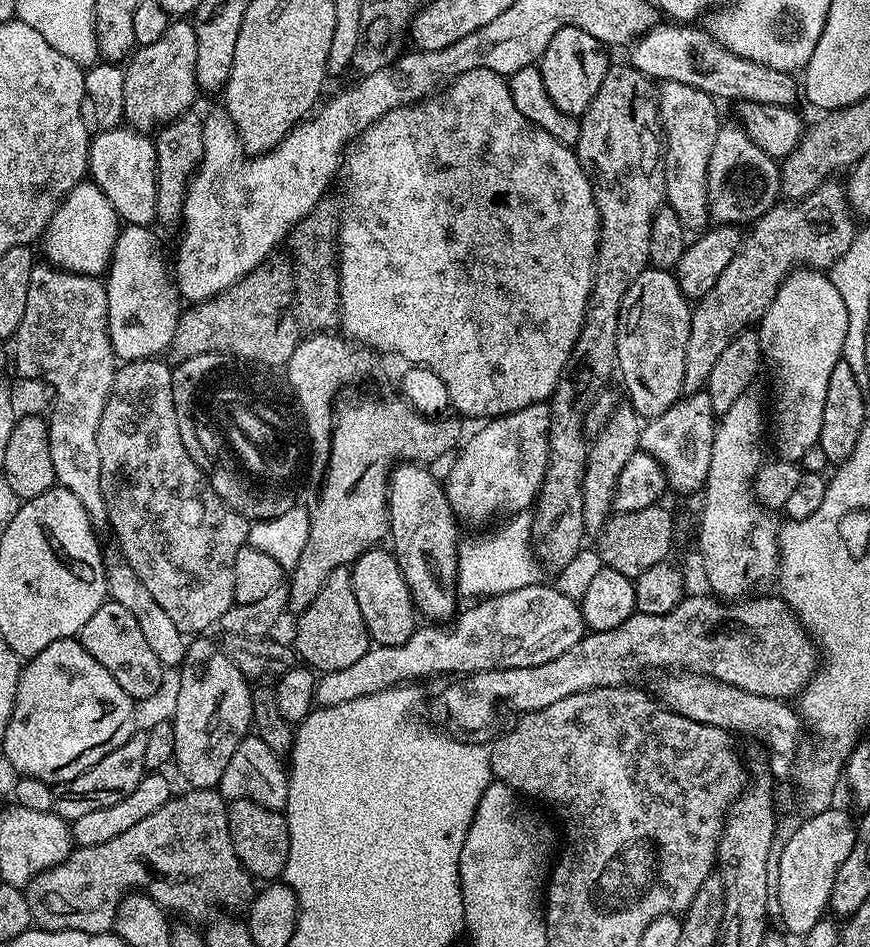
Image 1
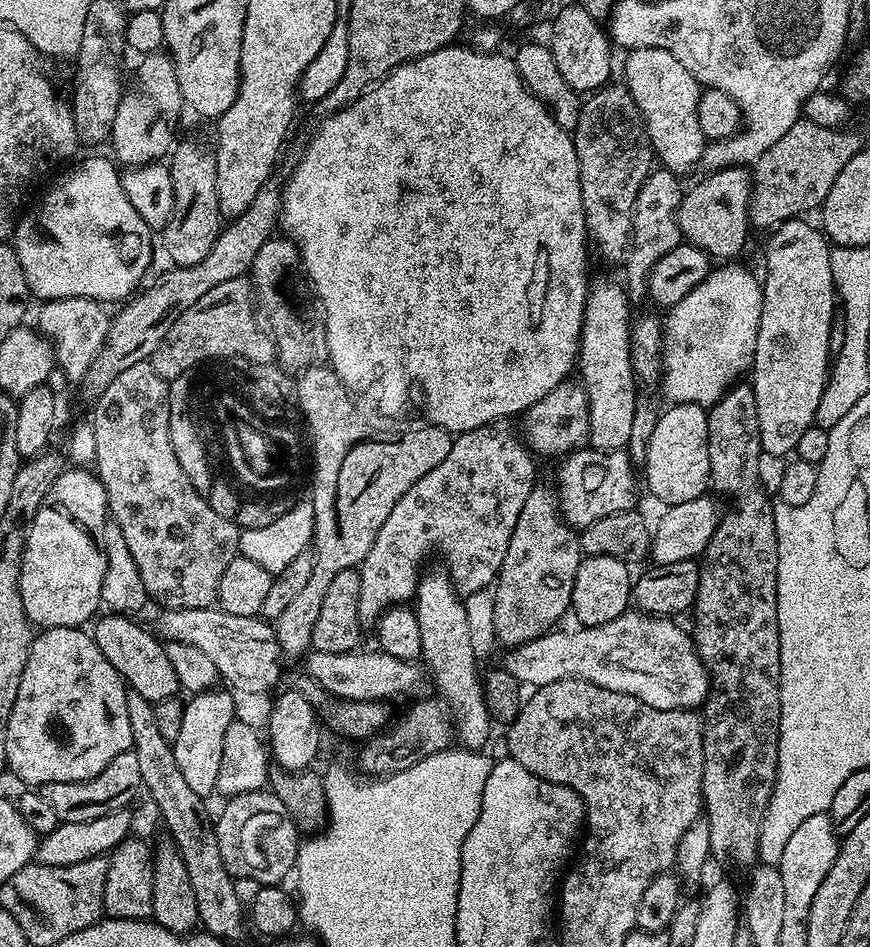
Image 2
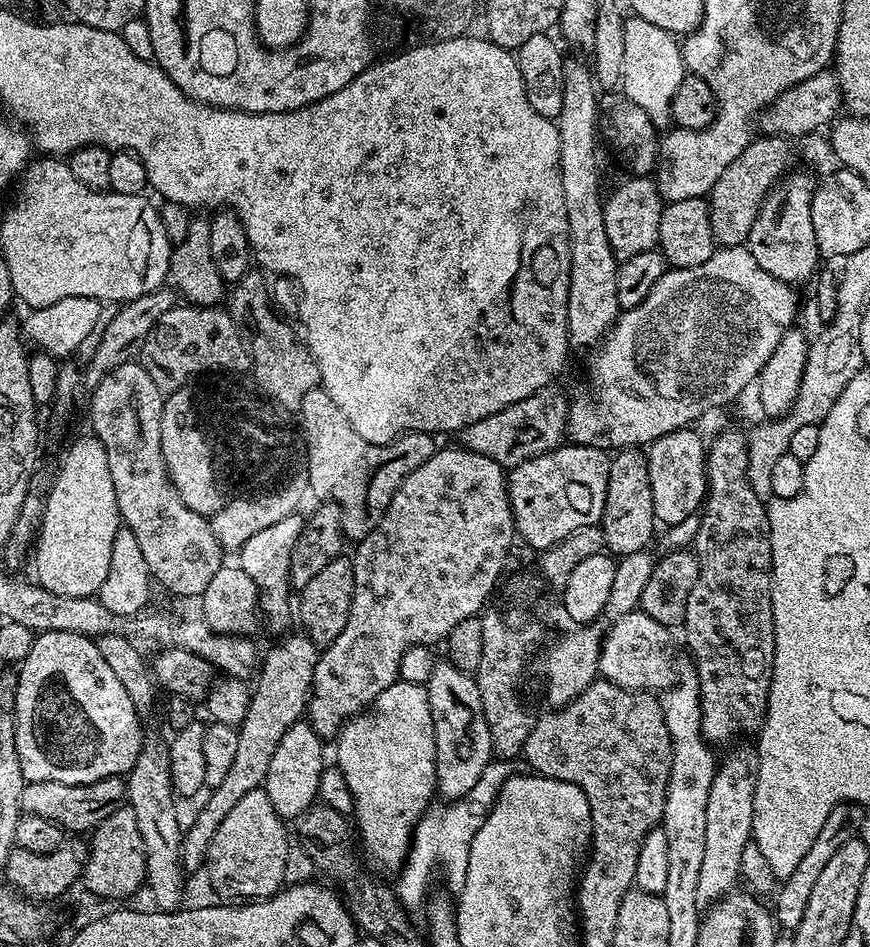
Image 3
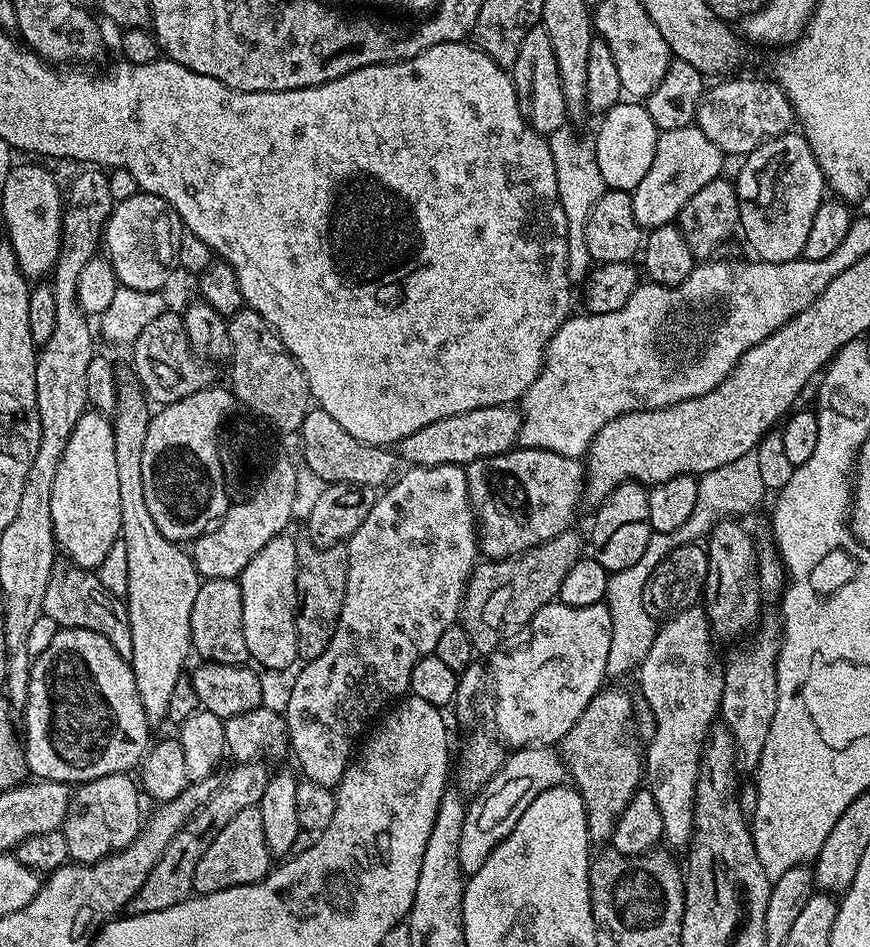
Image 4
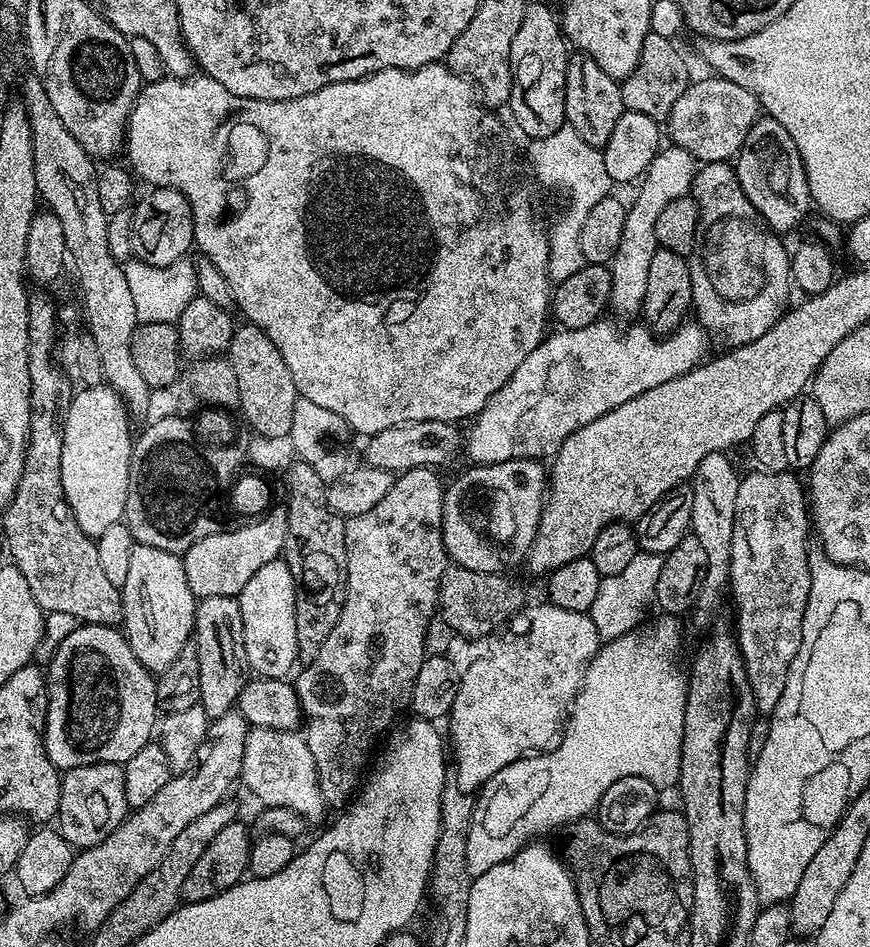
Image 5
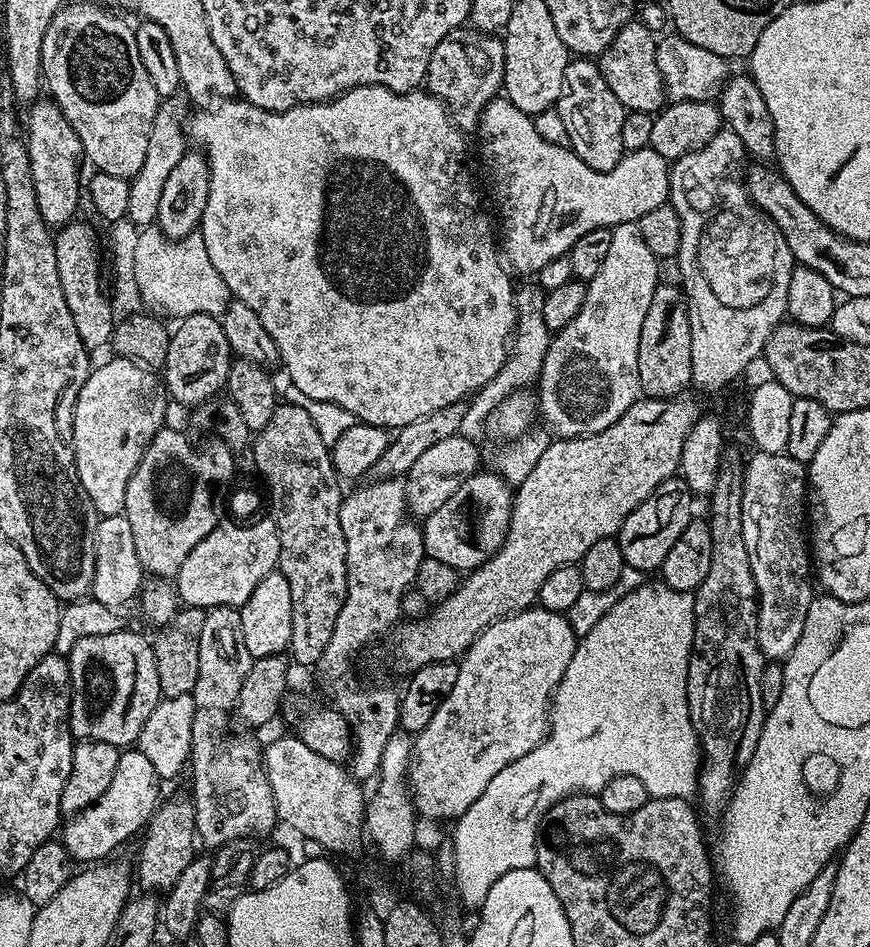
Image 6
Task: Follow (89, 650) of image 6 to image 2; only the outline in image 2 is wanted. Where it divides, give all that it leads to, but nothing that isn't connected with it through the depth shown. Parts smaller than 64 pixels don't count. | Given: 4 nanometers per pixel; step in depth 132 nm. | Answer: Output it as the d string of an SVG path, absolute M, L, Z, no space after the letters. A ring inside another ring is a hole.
M46 628L33 639L26 670L22 670L22 682L18 686L18 698L14 698L14 710L10 710L10 722L6 726L7 767L28 786L43 786L50 782L78 782L92 780L118 754L132 747L130 718L126 714L128 692L118 670L106 662L106 654L98 650L95 639L78 628Z

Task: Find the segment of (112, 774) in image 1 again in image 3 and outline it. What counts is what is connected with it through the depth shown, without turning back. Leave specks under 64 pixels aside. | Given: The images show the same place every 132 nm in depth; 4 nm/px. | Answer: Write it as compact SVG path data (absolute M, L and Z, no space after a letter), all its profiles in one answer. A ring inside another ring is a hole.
M111 776L89 784L67 784L66 782L25 783L20 799L20 807L29 816L50 818L50 822L63 826L65 833L88 834L91 833L93 828L97 828L116 808L121 807L125 800L125 781L119 776Z

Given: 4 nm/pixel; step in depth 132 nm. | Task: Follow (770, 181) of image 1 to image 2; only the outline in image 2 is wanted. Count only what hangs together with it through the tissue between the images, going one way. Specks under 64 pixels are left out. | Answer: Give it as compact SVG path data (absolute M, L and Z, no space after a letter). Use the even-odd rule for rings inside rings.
M744 166L721 168L719 172L708 172L705 177L692 189L689 187L680 199L680 209L676 215L680 235L709 258L716 259L717 256L720 262L735 261L750 233L748 201L752 199L753 177Z

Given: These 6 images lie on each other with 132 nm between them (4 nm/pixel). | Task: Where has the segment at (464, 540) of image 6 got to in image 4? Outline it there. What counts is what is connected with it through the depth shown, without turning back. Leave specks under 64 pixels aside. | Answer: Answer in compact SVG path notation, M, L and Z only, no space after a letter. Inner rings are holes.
M515 447L511 452L497 456L487 456L467 465L468 500L476 513L478 525L478 548L485 552L488 560L505 560L508 556L518 556L521 552L538 548L558 534L573 527L576 503L584 496L586 468L577 457L554 454L541 448Z

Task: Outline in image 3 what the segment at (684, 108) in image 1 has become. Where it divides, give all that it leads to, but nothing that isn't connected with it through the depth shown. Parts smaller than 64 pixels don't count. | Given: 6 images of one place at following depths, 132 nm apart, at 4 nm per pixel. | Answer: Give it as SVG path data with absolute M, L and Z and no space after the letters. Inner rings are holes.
M635 14L624 21L624 41L626 51L620 79L623 95L650 116L657 130L667 129L672 124L674 90L682 86L686 75L681 41L662 30L662 26L654 26L654 22L646 22L646 18Z

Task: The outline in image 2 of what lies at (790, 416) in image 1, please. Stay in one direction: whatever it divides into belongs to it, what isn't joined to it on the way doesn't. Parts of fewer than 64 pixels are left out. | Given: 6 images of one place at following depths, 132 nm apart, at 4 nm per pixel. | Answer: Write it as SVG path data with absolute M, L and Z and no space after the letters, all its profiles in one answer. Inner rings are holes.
M797 218L776 225L769 235L773 236L768 240L768 249L764 252L764 268L768 273L762 276L764 301L750 383L754 390L754 406L758 406L760 451L765 457L788 458L795 453L802 434L806 434L806 430L816 423L818 402L822 402L822 394L828 384L830 330L838 312L838 297L830 270L832 248L823 231L819 227L811 228L806 221Z

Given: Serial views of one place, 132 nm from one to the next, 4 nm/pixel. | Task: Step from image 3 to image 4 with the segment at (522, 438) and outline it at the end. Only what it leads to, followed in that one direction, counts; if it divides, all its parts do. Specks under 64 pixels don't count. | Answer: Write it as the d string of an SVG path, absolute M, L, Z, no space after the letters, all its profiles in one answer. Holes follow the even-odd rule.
M511 404L466 410L462 414L438 418L438 422L430 422L422 426L422 430L401 440L398 445L398 456L401 461L409 460L407 463L417 468L443 464L467 466L487 456L511 452L517 447L521 426L521 409Z

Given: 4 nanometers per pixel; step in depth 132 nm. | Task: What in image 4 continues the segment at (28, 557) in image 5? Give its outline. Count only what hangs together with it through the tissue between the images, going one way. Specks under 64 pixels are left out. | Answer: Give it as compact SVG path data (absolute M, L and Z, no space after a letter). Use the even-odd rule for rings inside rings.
M71 562L63 564L52 569L52 577L46 586L44 615L54 618L60 628L85 628L102 634L102 638L106 638L124 660L131 661L132 635L127 603L121 597L110 594L95 571Z

